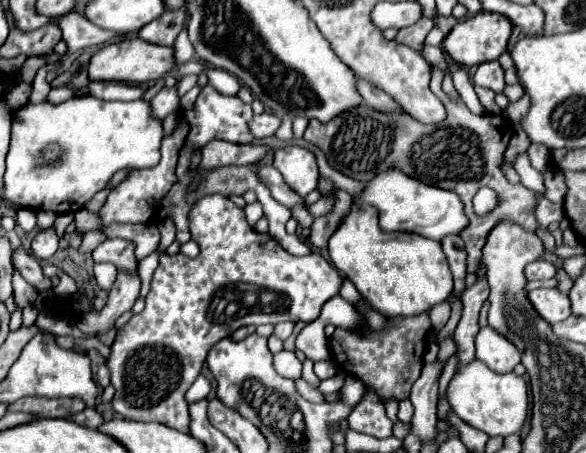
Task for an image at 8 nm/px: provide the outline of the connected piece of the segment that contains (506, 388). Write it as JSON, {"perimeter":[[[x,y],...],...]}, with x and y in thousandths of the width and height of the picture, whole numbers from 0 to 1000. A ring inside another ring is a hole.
{"perimeter":[[[816,792],[805,797],[799,810],[788,810],[768,841],[765,885],[771,907],[795,929],[799,938],[826,951],[833,965],[870,965],[887,956],[891,938],[901,921],[901,850],[891,832],[877,823],[843,823]]]}

